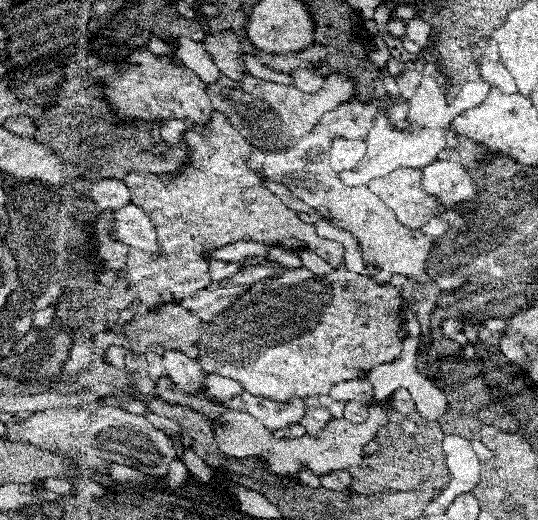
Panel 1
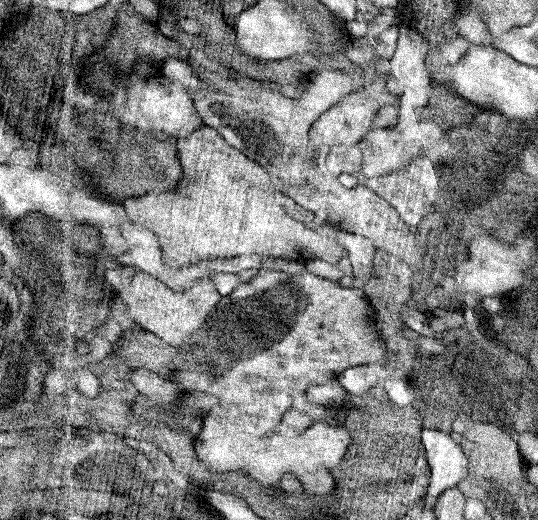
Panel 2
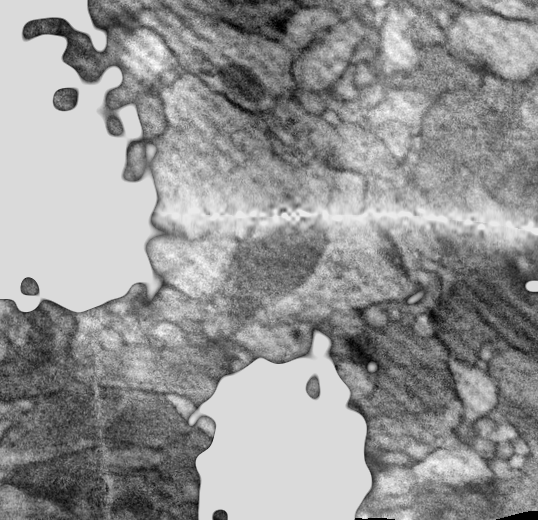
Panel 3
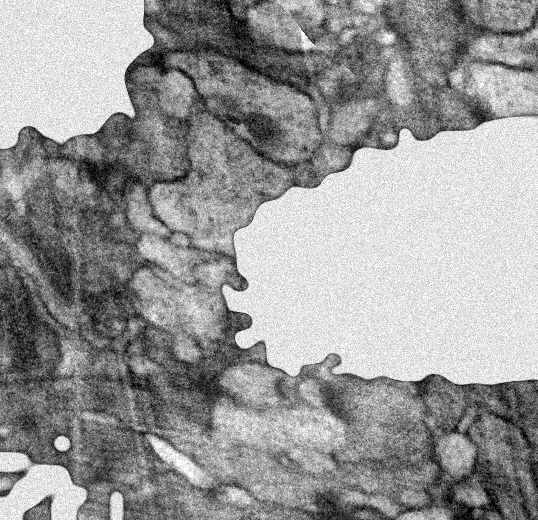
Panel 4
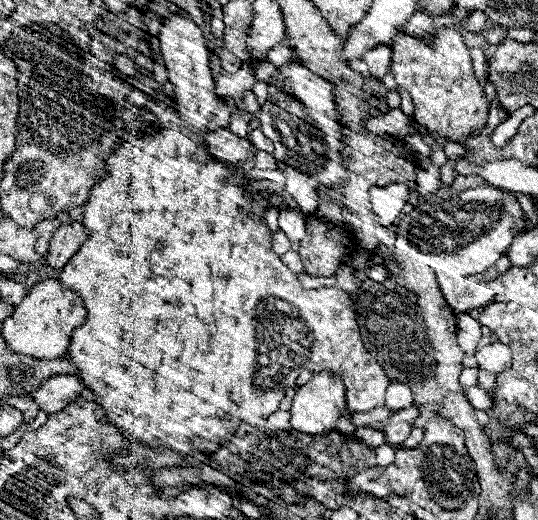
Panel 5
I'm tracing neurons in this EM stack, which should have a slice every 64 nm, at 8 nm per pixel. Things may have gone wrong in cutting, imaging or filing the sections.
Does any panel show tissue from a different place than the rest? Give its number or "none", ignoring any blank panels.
5

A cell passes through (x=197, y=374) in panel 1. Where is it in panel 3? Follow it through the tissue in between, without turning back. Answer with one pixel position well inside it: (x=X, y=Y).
(x=166, y=332)

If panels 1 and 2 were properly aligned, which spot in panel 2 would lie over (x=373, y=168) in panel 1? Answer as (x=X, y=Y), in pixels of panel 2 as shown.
(x=370, y=168)

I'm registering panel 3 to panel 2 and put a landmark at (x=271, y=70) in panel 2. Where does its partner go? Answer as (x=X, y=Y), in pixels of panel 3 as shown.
(x=247, y=12)

